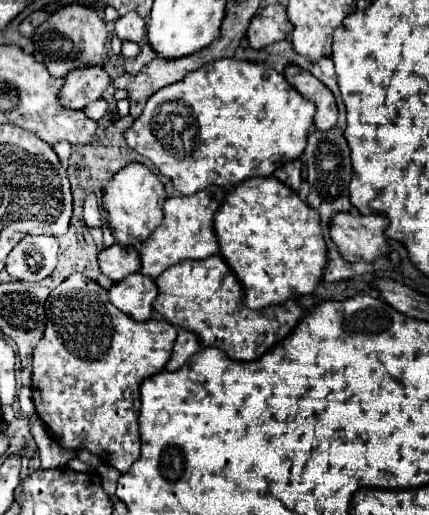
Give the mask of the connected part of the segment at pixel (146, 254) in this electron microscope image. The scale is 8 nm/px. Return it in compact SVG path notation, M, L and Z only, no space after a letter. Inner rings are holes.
M210 185L188 197L170 197L164 203L164 221L162 225L144 241L140 249L142 269L140 273L148 277L158 277L168 267L176 265L184 259L206 259L220 251L216 231L214 231L214 215L220 209L220 201L224 199L224 189L218 185Z

